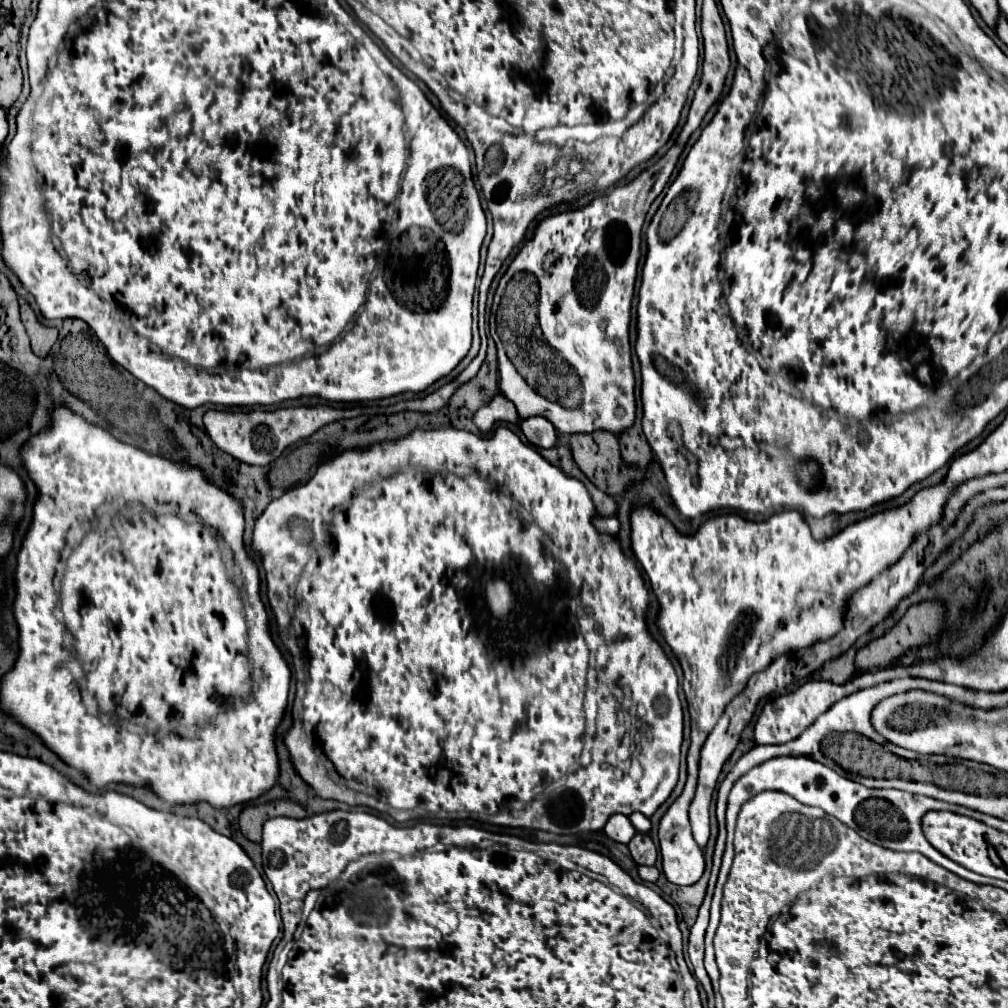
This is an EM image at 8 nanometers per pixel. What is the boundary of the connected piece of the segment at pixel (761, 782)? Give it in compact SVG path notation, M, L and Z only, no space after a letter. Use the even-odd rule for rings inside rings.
M778 756L778 758L770 758L766 762L762 762L760 766L752 768L750 772L746 772L742 778L736 780L736 784L730 790L728 796L728 808L726 808L726 830L728 830L728 838L726 838L726 850L722 856L722 866L720 866L720 874L718 874L718 882L716 882L716 890L714 890L714 898L712 898L712 908L716 910L716 906L720 906L720 898L722 898L722 886L728 878L728 870L732 866L734 860L734 848L732 848L732 836L734 836L734 822L736 822L736 814L740 810L740 806L750 800L752 796L764 792L764 790L778 790L784 792L792 798L796 798L798 802L806 804L806 806L818 806L822 808L826 814L838 818L840 822L844 822L846 826L850 826L852 830L856 830L864 840L870 840L878 846L884 846L888 850L898 850L898 852L920 852L926 858L930 858L934 864L940 864L942 868L958 874L964 880L970 880L974 884L992 884L994 886L994 878L984 878L978 876L974 872L968 872L966 868L958 866L956 862L948 860L946 856L942 856L938 850L934 850L922 830L920 830L920 818L930 812L930 810L948 810L948 812L956 812L956 814L964 814L970 818L976 818L982 822L984 814L976 812L976 810L968 810L956 804L948 804L948 802L940 802L928 796L914 796L908 792L900 792L900 790L872 790L866 788L858 782L840 778L832 768L812 760L812 758L792 758L792 756Z

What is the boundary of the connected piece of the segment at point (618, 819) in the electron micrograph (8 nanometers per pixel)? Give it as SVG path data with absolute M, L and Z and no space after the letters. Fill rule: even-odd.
M622 814L610 816L610 820L604 826L604 832L606 832L608 838L612 838L616 842L622 842L622 844L628 844L632 840L632 836L636 834L632 822L626 816L622 816Z

